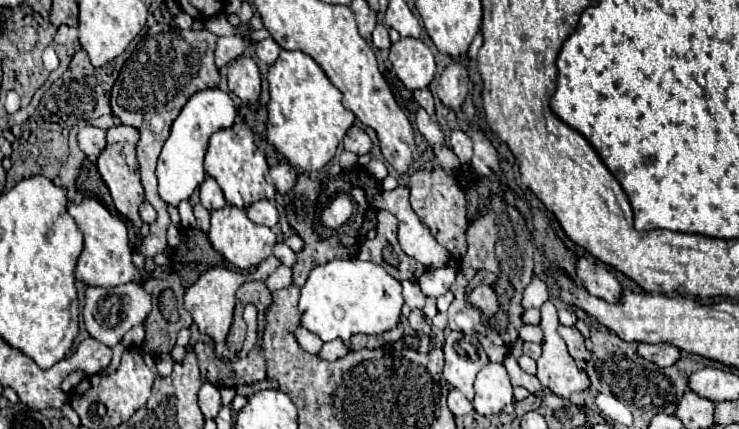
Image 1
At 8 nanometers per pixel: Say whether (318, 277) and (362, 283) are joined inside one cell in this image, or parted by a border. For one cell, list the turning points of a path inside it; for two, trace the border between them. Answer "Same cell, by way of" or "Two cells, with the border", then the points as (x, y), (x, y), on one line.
Same cell, by way of (339, 288)

